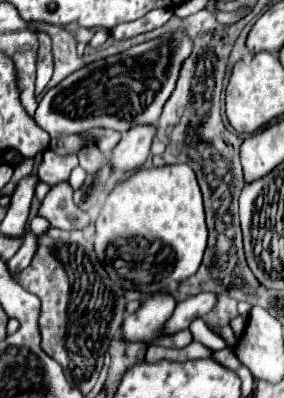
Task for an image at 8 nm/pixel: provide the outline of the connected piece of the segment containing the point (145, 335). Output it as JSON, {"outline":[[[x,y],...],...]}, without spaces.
{"outline":[[[156,292],[148,300],[142,302],[142,306],[124,318],[122,332],[126,340],[138,340],[138,342],[154,342],[158,346],[168,348],[184,348],[192,342],[190,330],[180,330],[172,336],[162,336],[162,328],[166,320],[172,316],[176,308],[176,300],[168,292]]]}

